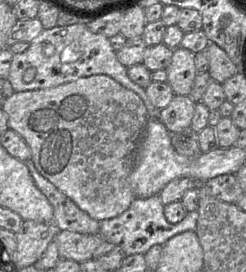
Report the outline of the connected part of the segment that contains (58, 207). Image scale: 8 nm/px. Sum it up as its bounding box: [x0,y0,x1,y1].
[25,159,100,234]

